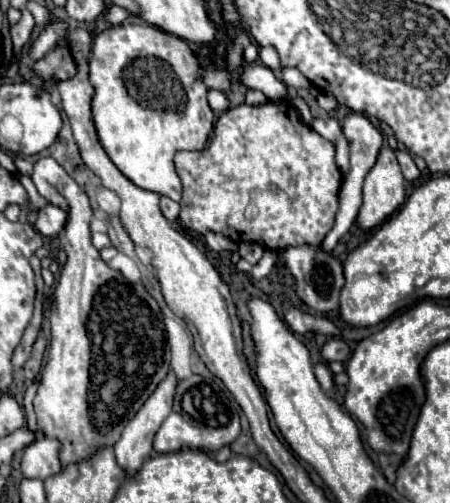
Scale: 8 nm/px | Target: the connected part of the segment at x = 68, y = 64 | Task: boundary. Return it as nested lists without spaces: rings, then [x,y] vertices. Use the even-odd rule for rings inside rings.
[[[57,46],[45,58],[35,62],[35,72],[43,78],[49,78],[51,82],[67,80],[77,72],[77,64],[71,58],[67,46]]]

